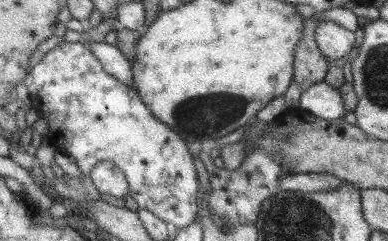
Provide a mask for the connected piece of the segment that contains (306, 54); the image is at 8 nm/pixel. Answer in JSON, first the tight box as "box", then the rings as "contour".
{"box":[292,18,330,91],"contour":[[[304,18],[302,39],[296,42],[293,57],[292,81],[295,81],[302,91],[316,82],[322,82],[330,64],[322,52],[318,50],[314,39],[314,30],[318,21]]]}

